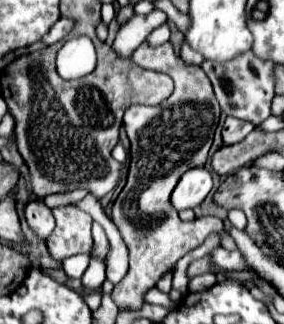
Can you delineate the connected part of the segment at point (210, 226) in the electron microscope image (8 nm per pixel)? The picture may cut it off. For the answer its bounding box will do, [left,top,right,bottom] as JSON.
[112,43,236,305]

